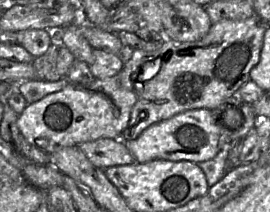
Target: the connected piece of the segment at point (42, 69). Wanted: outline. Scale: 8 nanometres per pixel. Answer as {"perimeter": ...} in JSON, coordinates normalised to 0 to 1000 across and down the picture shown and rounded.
{"perimeter":[[[200,203],[159,264],[119,288],[130,377],[196,387],[241,368],[274,288],[274,259],[244,217]]]}

